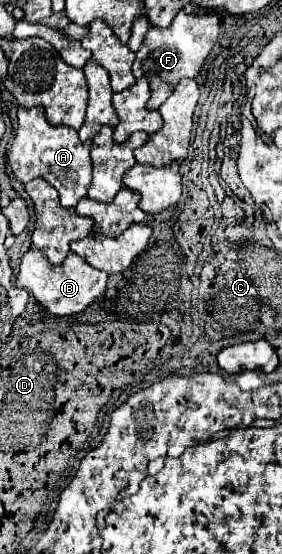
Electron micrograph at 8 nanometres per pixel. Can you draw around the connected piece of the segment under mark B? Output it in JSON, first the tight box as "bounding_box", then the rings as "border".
{"bounding_box":[17,248,107,316],"border":[[[29,248],[21,258],[21,270],[17,274],[17,284],[33,294],[37,304],[55,316],[73,316],[83,312],[89,304],[93,304],[105,292],[107,274],[89,266],[85,258],[77,254],[69,254],[63,264],[55,266],[47,260],[47,256],[35,248]]]}

